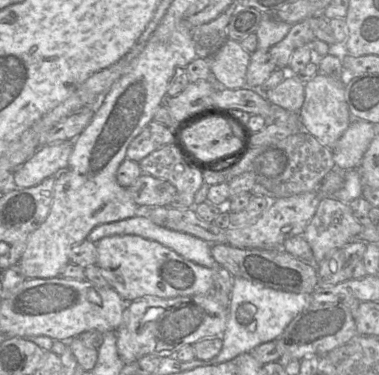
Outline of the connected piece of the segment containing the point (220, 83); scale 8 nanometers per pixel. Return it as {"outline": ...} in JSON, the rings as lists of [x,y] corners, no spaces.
{"outline":[[[227,39],[208,59],[215,88],[252,89],[246,84],[250,56],[239,42]]]}

